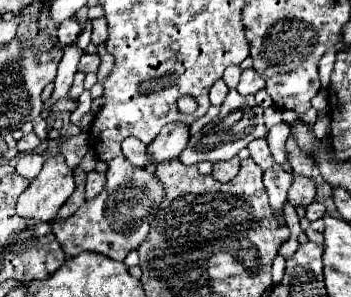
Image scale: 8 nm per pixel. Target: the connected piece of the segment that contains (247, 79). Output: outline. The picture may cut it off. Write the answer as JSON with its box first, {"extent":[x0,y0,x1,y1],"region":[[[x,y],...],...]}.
{"extent":[237,68,265,94],"region":[[[247,68],[243,70],[241,74],[241,80],[239,80],[239,86],[237,90],[241,94],[255,94],[257,90],[261,90],[265,86],[265,80],[255,72],[255,68]]]}

